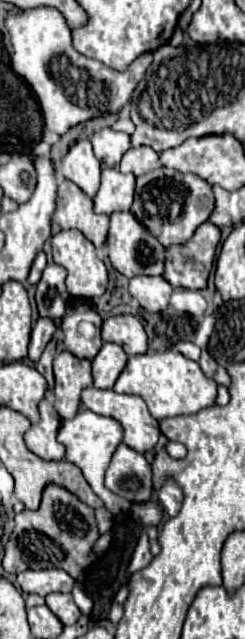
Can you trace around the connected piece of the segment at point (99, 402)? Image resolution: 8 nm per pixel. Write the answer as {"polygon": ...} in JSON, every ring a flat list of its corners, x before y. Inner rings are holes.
{"polygon":[[94,386,86,388,82,392,82,402,86,408,90,408,92,412,100,414,100,416,110,416,114,420,118,420,124,428,124,444,130,446,136,452,152,452,158,444,160,438,160,428,158,428,158,420,154,420,144,404,144,400,140,396,130,396,130,394,118,394,114,390,98,390]]}

